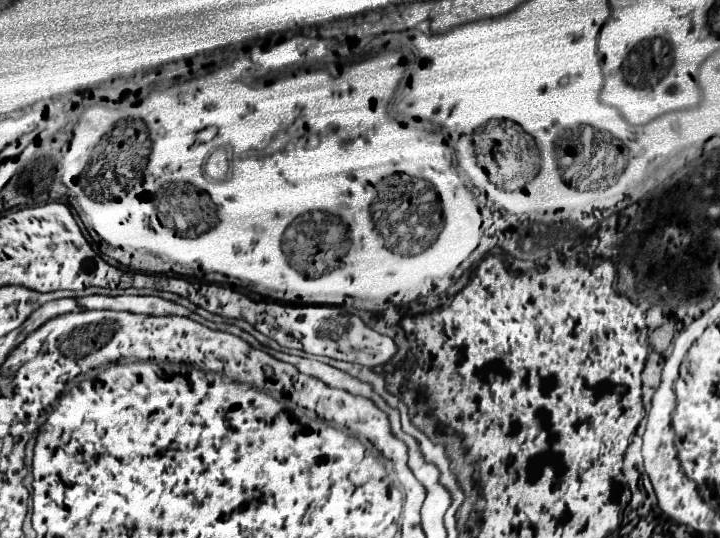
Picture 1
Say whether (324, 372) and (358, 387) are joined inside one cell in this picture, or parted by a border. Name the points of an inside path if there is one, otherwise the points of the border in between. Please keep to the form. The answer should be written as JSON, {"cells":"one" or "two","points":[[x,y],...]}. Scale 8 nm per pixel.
{"cells":"one","points":[[341,382]]}

